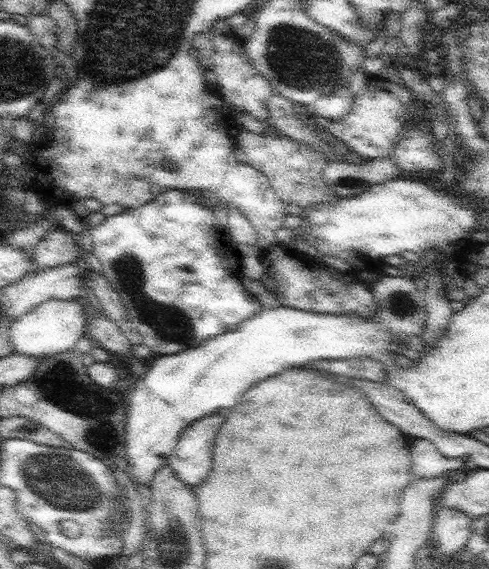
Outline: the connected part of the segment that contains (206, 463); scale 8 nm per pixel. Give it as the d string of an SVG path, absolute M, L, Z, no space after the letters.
M216 413L200 418L180 434L172 456L168 458L168 465L184 483L200 488L200 484L211 473L215 438L226 416L228 414Z

